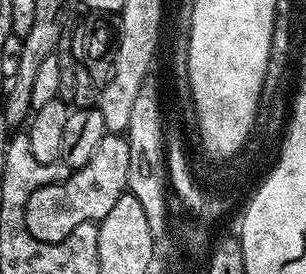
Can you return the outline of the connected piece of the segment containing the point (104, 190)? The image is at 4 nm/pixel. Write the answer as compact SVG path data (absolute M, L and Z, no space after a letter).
M107 134L99 142L99 150L91 154L87 166L70 171L66 180L47 186L39 186L31 198L27 198L25 221L31 238L48 244L63 242L75 230L75 226L97 224L119 202L119 198L129 187L127 170L131 170L131 150L128 139L121 134Z

